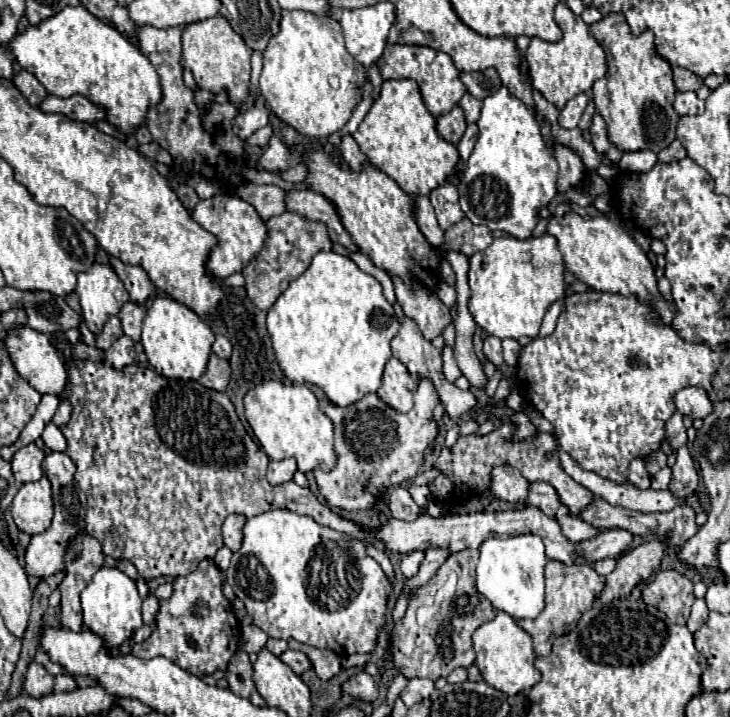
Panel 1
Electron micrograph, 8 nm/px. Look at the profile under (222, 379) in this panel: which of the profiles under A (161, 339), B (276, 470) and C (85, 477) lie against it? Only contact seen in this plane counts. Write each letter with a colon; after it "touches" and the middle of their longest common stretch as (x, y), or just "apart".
A: touches (205, 366)
B: apart
C: touches (209, 387)

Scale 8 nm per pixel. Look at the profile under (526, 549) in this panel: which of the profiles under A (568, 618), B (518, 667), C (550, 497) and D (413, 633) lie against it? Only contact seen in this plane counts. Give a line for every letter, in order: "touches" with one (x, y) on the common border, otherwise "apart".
A: touches (544, 596)
B: touches (508, 613)
C: apart
D: touches (476, 585)

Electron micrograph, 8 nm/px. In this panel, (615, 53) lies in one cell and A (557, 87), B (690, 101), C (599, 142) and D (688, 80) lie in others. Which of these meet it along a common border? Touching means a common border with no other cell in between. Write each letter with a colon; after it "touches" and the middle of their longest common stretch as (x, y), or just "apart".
A: touches (605, 57)
B: touches (673, 106)
C: touches (606, 126)
D: touches (673, 80)

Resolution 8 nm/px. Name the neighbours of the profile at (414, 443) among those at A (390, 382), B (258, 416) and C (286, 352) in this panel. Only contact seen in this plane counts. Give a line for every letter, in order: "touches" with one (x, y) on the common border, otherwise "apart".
A: touches (394, 407)
B: touches (333, 439)
C: touches (350, 403)

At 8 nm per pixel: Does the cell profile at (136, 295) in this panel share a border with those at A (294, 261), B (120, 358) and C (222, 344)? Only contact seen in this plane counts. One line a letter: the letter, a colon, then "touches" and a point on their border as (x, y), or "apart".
A: apart
B: apart
C: apart

